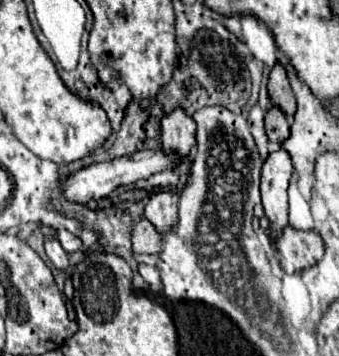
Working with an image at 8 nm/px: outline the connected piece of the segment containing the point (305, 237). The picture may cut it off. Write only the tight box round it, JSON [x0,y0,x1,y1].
[261,217,323,273]

